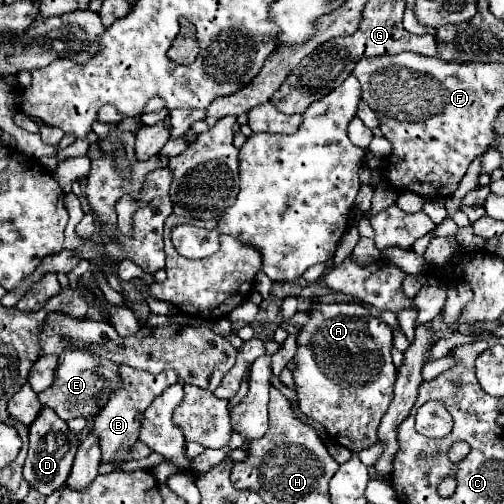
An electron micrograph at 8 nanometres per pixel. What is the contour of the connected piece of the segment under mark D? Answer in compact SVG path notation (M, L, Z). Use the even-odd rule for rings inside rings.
M43 408L41 414L37 416L37 420L31 424L29 442L31 442L31 446L29 446L25 466L23 466L23 478L39 494L49 496L65 484L65 480L71 472L71 466L73 466L77 446L79 446L79 436L73 430L69 430L67 422L61 420L51 408Z

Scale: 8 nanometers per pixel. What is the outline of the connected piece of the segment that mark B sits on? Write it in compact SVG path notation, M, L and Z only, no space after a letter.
M119 366L119 376L121 376L121 384L111 392L109 404L105 404L105 408L95 416L93 422L93 432L97 432L103 450L103 462L113 462L113 464L123 462L129 452L129 446L137 442L139 428L141 428L139 420L145 408L153 402L155 396L161 396L161 392L165 392L171 384L177 382L175 372L163 372L153 376L151 372L137 372L135 368L129 366Z

